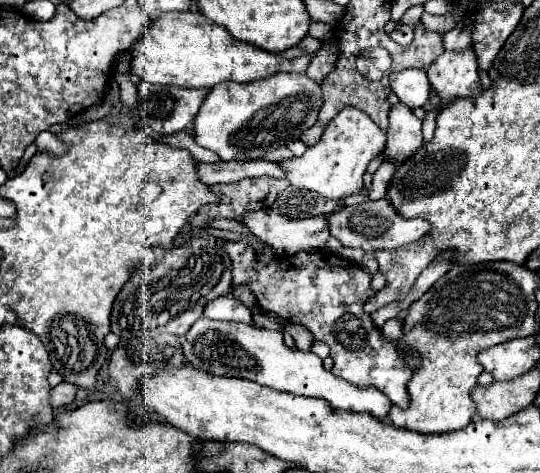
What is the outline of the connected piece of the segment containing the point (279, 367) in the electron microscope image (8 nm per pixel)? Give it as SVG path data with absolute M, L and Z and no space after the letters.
M200 317L188 331L182 343L184 357L190 365L200 371L212 375L226 375L226 377L242 377L256 381L260 385L268 385L280 391L320 397L328 401L334 409L350 409L350 411L368 411L376 419L384 421L390 411L390 399L378 389L358 389L348 381L334 377L332 373L324 371L322 359L314 353L292 351L284 345L282 329L258 329L254 325L236 323L236 321L214 321L208 317Z

